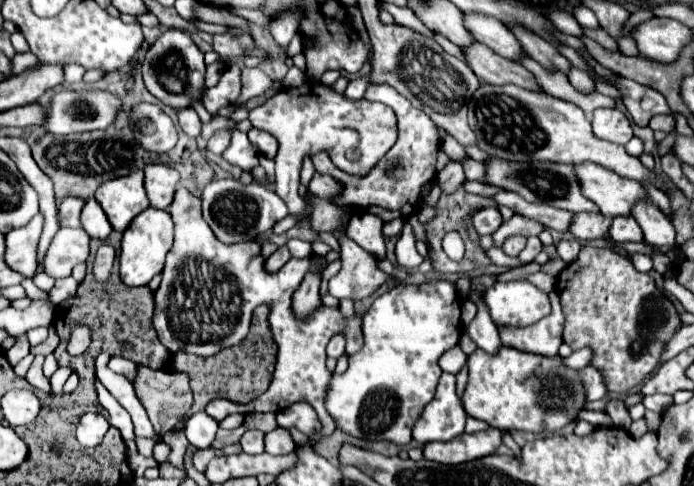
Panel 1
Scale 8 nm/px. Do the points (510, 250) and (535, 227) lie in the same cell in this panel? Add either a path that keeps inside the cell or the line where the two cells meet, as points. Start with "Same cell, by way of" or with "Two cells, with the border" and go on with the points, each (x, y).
Two cells, with the border (501, 247), (503, 245), (503, 242), (509, 236), (521, 235), (524, 237), (528, 237)

